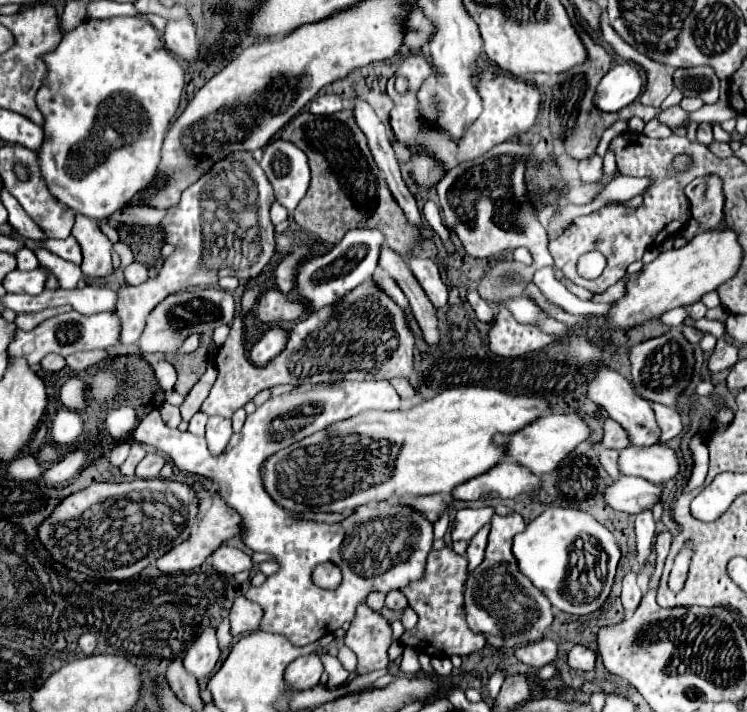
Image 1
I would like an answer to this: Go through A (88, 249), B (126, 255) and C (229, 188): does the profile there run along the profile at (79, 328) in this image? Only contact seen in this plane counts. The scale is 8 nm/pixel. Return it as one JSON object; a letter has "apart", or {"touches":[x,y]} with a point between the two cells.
{"A":"apart","B":"apart","C":{"touches":[120,325]}}

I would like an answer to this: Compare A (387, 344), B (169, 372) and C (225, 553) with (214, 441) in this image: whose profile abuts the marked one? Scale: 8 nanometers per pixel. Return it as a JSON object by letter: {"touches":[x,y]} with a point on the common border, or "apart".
{"A":{"touches":[220,416]},"B":"apart","C":"apart"}

